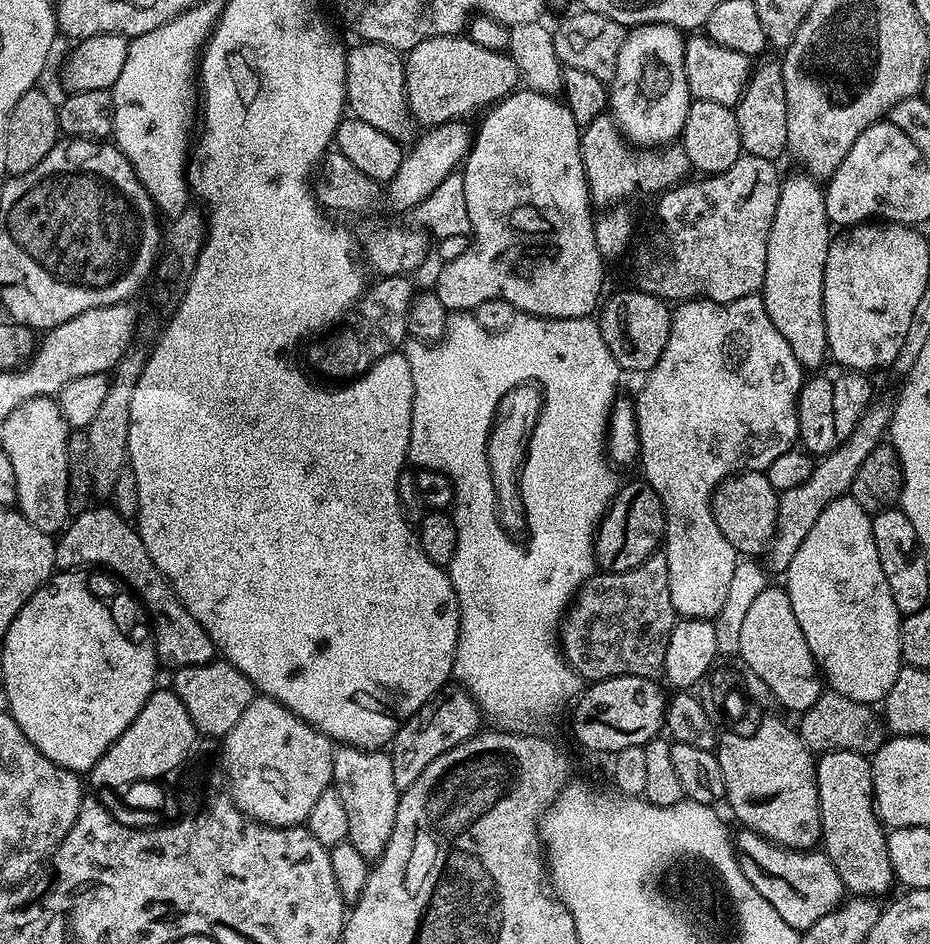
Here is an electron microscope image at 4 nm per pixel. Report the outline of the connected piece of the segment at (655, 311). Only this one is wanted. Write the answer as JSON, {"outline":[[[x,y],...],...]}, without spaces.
{"outline":[[[639,290],[631,291],[616,292],[609,300],[607,297],[599,305],[598,323],[602,330],[602,338],[621,369],[625,373],[647,374],[652,371],[666,346],[672,313],[669,305],[659,296],[652,296],[649,292]]]}

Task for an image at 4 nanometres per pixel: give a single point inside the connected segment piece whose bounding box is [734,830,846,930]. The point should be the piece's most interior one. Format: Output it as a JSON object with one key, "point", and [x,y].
{"point":[802,885]}

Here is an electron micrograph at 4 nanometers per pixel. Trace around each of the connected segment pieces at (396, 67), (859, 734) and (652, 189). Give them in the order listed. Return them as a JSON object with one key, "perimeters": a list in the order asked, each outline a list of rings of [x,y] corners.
{"perimeters":[[[[371,42],[357,43],[357,48],[349,47],[346,58],[346,108],[355,119],[362,122],[370,122],[370,126],[375,126],[377,130],[382,130],[382,134],[390,134],[402,146],[408,146],[417,139],[417,125],[411,113],[408,111],[406,74],[404,73],[405,57],[396,49],[385,44],[373,44]]],[[[833,689],[823,691],[814,705],[807,708],[799,717],[797,725],[802,742],[813,754],[823,754],[834,750],[854,750],[863,756],[871,757],[884,745],[886,728],[879,713],[871,705],[856,703]]],[[[608,114],[583,125],[580,134],[580,157],[586,170],[588,194],[593,205],[600,210],[628,202],[624,200],[630,199],[631,196],[655,197],[657,194],[663,194],[677,184],[685,183],[690,176],[686,150],[679,143],[673,142],[654,148],[633,146],[624,139],[620,127]]]]}

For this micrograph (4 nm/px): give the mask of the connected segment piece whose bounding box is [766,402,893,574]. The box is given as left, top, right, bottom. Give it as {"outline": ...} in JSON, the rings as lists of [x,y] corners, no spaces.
{"outline":[[[873,402],[869,404],[846,443],[838,446],[830,455],[819,457],[815,461],[816,469],[809,474],[808,480],[786,489],[785,492],[783,489],[779,493],[776,535],[773,536],[772,543],[766,549],[769,569],[772,567],[778,574],[784,574],[790,566],[794,554],[798,552],[798,548],[802,546],[802,542],[813,529],[814,522],[822,514],[822,510],[826,509],[830,502],[834,502],[835,499],[845,495],[851,489],[854,474],[858,474],[858,466],[862,466],[862,462],[866,462],[866,458],[870,458],[870,450],[874,450],[888,436],[888,428],[892,424],[892,410],[891,403]]]}

